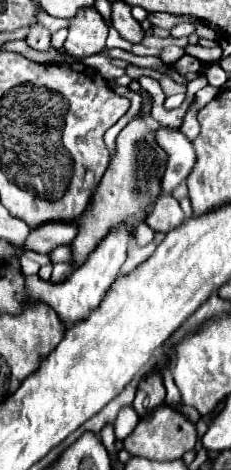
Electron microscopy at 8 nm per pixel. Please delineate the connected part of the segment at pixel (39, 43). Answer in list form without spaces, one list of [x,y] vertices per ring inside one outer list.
[[[31,23],[29,25],[29,33],[25,37],[27,45],[33,47],[33,49],[39,49],[39,51],[45,51],[45,49],[51,49],[51,31],[39,23]]]

